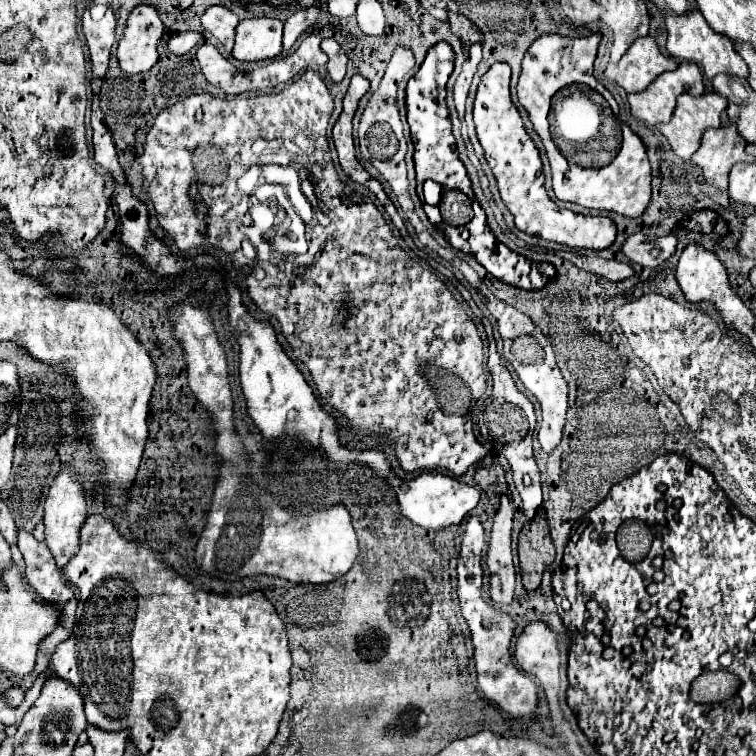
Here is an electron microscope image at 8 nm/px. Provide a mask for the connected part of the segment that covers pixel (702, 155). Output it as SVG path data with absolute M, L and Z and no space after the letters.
M736 126L710 128L702 136L698 152L692 156L692 162L702 168L702 174L708 184L714 184L720 190L728 190L728 172L736 162L752 162L754 158L744 150L746 142L738 138Z

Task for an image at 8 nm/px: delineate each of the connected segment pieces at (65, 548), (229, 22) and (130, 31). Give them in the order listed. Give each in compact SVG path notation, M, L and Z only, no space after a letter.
M68 466L54 478L46 504L44 504L44 542L50 548L58 570L62 570L68 560L78 552L78 534L86 520L86 498L84 490L78 484L78 474L74 474Z
M210 6L204 14L202 14L202 26L206 32L212 34L212 38L216 40L216 44L230 54L232 46L234 46L234 30L238 26L238 18L234 12L230 12L224 6Z
M136 6L126 22L122 40L118 42L118 64L126 74L150 70L158 60L158 40L164 32L158 12L148 6Z

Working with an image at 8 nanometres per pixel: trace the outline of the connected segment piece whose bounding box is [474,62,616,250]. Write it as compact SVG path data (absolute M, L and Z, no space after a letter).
M502 62L490 66L490 70L482 76L476 92L474 124L486 160L498 180L500 196L508 206L508 210L512 212L518 230L572 248L590 248L590 250L610 248L616 240L616 224L610 218L574 214L570 210L558 208L556 202L552 202L550 196L546 194L538 148L530 140L518 108L510 100L508 84L510 84L510 66Z

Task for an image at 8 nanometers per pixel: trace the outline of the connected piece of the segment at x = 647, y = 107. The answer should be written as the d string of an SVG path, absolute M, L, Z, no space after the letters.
M682 62L678 70L660 74L644 92L628 94L630 112L634 118L648 124L668 122L676 108L676 98L680 94L702 96L704 82L702 72L692 62Z

